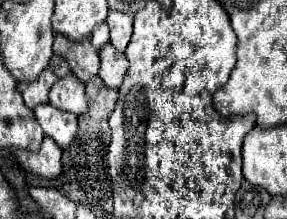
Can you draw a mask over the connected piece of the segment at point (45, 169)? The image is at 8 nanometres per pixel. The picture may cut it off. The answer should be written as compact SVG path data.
M44 137L44 143L36 155L20 155L18 163L26 173L40 175L44 179L54 179L62 173L62 151L52 143L52 139Z

